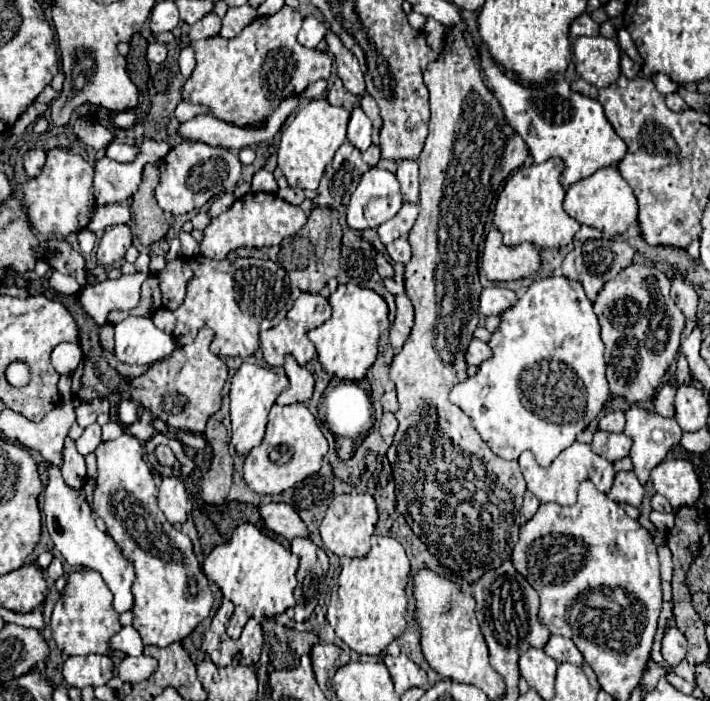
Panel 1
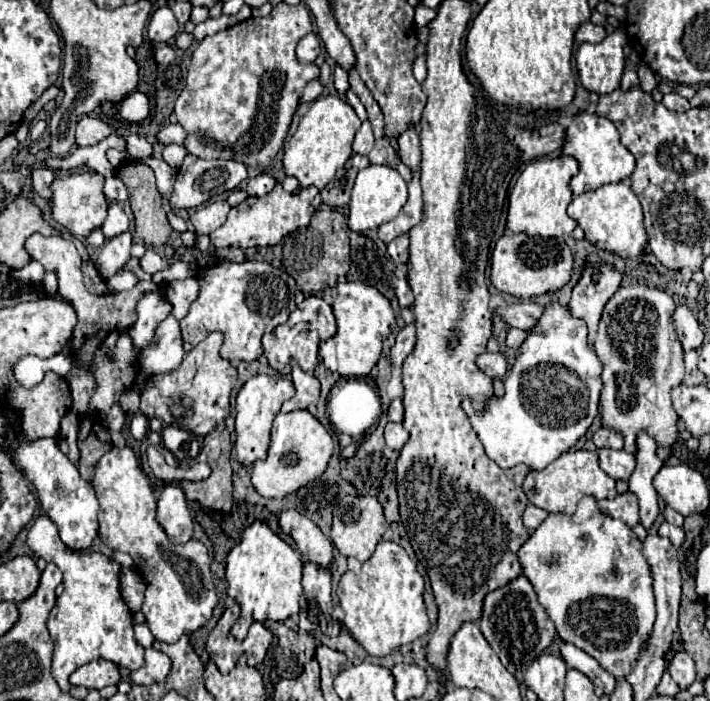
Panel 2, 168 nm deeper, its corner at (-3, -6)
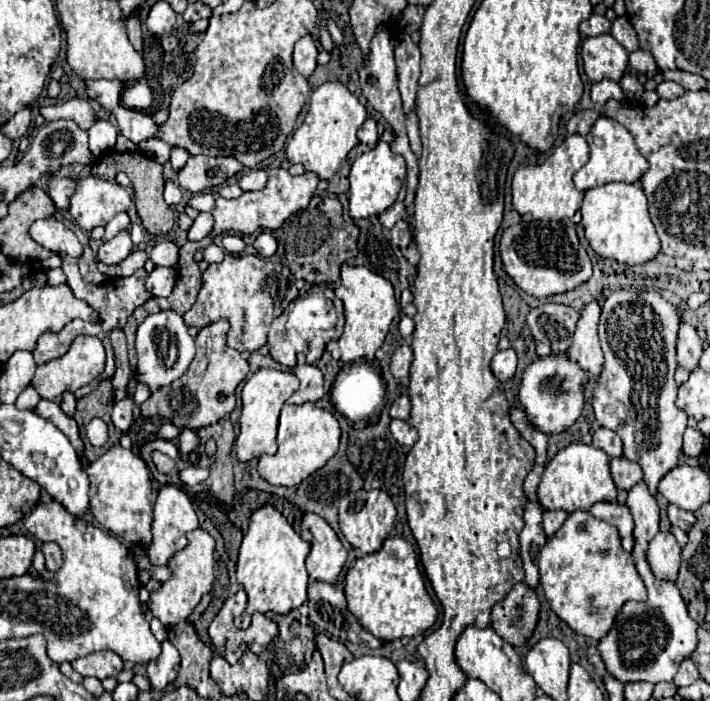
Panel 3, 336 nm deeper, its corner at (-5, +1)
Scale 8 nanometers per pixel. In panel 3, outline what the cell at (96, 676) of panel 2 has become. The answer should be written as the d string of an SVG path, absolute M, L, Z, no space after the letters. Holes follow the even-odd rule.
M93 652L73 660L73 668L81 676L95 676L105 680L109 676L117 676L123 670L123 660L115 652Z

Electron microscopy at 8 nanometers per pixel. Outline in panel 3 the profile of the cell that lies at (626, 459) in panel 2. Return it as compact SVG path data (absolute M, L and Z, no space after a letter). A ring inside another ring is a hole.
M627 458L611 460L611 474L613 474L613 480L615 480L617 488L623 488L627 492L643 480L641 466L637 462L627 460Z

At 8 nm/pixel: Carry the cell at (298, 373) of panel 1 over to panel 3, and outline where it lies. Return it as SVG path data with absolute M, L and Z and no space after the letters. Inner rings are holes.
M297 354L297 366L293 366L293 374L301 380L301 388L287 400L289 404L305 404L317 402L323 398L323 374L317 366L305 362L305 354Z

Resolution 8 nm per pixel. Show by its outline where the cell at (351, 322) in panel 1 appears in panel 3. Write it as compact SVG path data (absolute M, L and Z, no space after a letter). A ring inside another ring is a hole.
M349 264L341 266L340 280L343 288L337 288L335 295L343 300L345 306L345 330L337 342L327 344L327 350L335 360L341 360L345 364L371 362L375 358L377 348L381 348L393 318L399 316L393 286L389 280L371 272L369 268Z

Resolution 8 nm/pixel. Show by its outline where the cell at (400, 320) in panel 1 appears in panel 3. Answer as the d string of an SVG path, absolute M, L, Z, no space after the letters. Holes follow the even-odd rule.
M403 344L395 350L393 358L391 358L391 374L395 378L407 378L409 376L409 366L413 360L413 350L409 344Z

